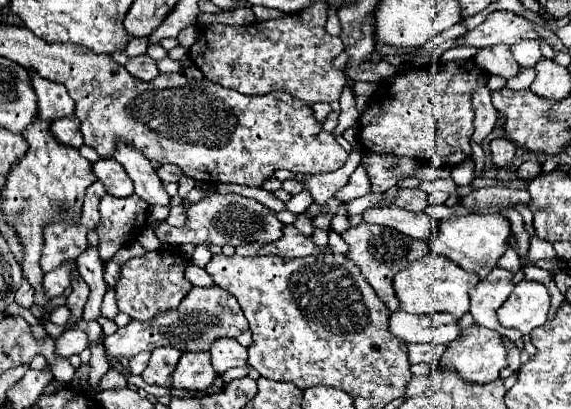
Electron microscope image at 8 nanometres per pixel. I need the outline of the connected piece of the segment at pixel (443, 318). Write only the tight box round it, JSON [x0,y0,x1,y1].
[389,311,459,343]

